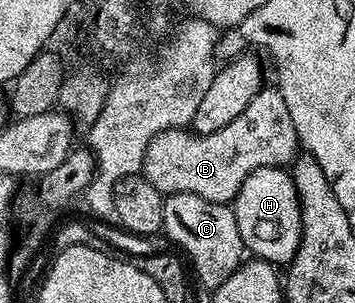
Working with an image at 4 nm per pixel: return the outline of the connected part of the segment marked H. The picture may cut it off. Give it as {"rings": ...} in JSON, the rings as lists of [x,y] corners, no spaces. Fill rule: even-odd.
{"rings":[[[278,165],[257,167],[257,171],[247,176],[245,183],[241,183],[233,208],[244,250],[258,260],[269,261],[276,267],[290,265],[297,255],[303,234],[303,212],[290,172]]]}

